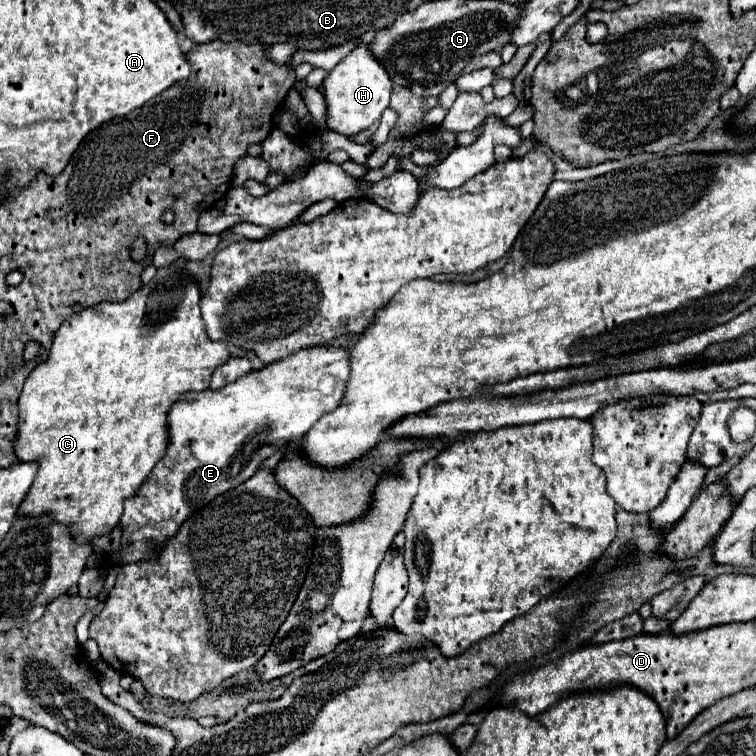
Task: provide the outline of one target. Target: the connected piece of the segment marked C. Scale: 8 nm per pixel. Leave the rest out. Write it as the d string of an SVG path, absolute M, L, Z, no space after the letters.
M165 266L159 268L155 278L145 284L141 290L137 290L133 296L129 296L129 300L125 302L99 302L91 308L85 308L79 314L69 316L61 328L55 334L51 352L47 356L45 362L41 362L37 368L33 368L33 372L29 374L29 378L25 380L23 392L19 396L19 426L17 426L17 436L13 442L15 448L15 456L19 462L37 462L39 470L37 476L25 496L25 500L21 502L21 508L17 512L17 516L41 516L41 514L51 514L53 518L57 518L61 524L65 524L71 530L73 540L77 538L77 544L83 542L91 542L99 536L109 534L117 524L119 518L123 514L123 500L131 498L139 486L143 484L143 480L149 476L149 472L153 470L153 466L165 456L165 444L167 444L167 412L169 406L173 406L181 394L185 392L201 392L209 388L211 382L211 374L217 366L223 366L229 360L229 352L227 346L223 342L213 342L209 340L207 332L205 332L205 324L201 318L201 310L199 310L199 288L195 282L191 282L189 278L181 278L181 270L173 268L173 266Z

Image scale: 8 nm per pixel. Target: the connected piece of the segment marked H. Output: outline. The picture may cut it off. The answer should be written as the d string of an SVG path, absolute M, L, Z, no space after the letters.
M359 44L323 80L323 96L327 102L327 128L343 136L355 136L367 130L373 122L381 118L383 110L389 106L391 88L393 82L389 80L385 68L371 56L367 44Z

